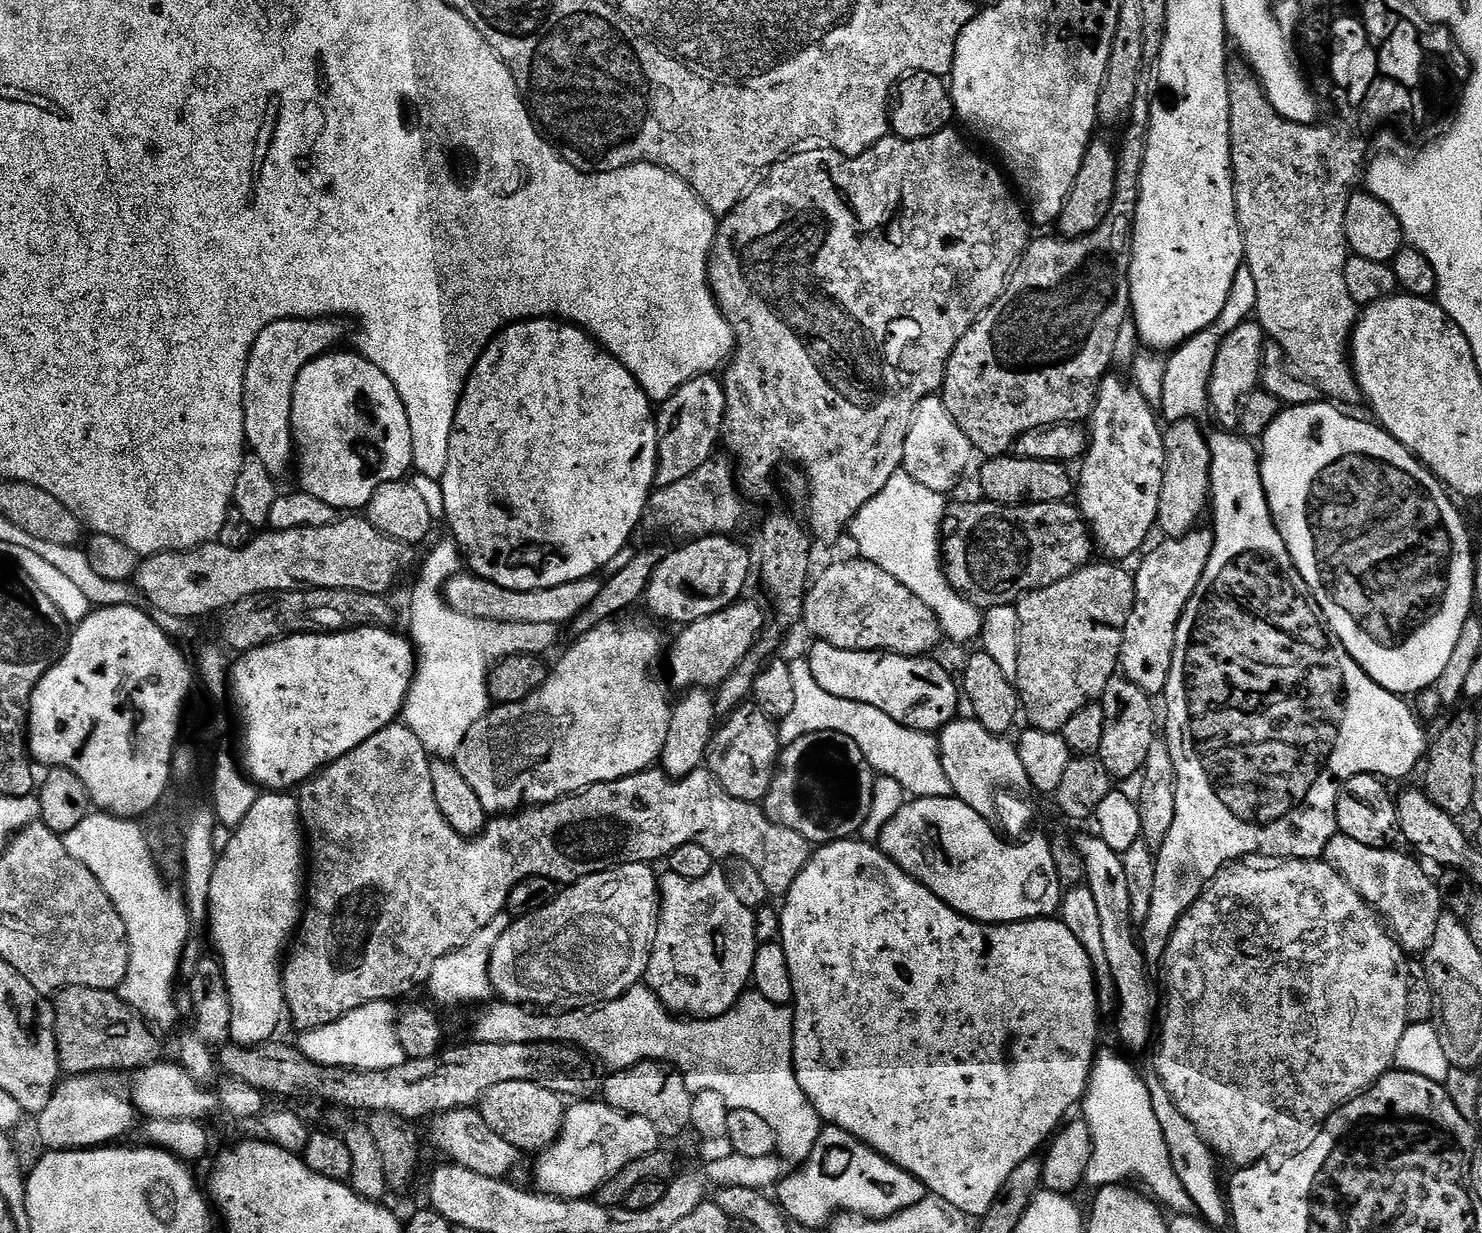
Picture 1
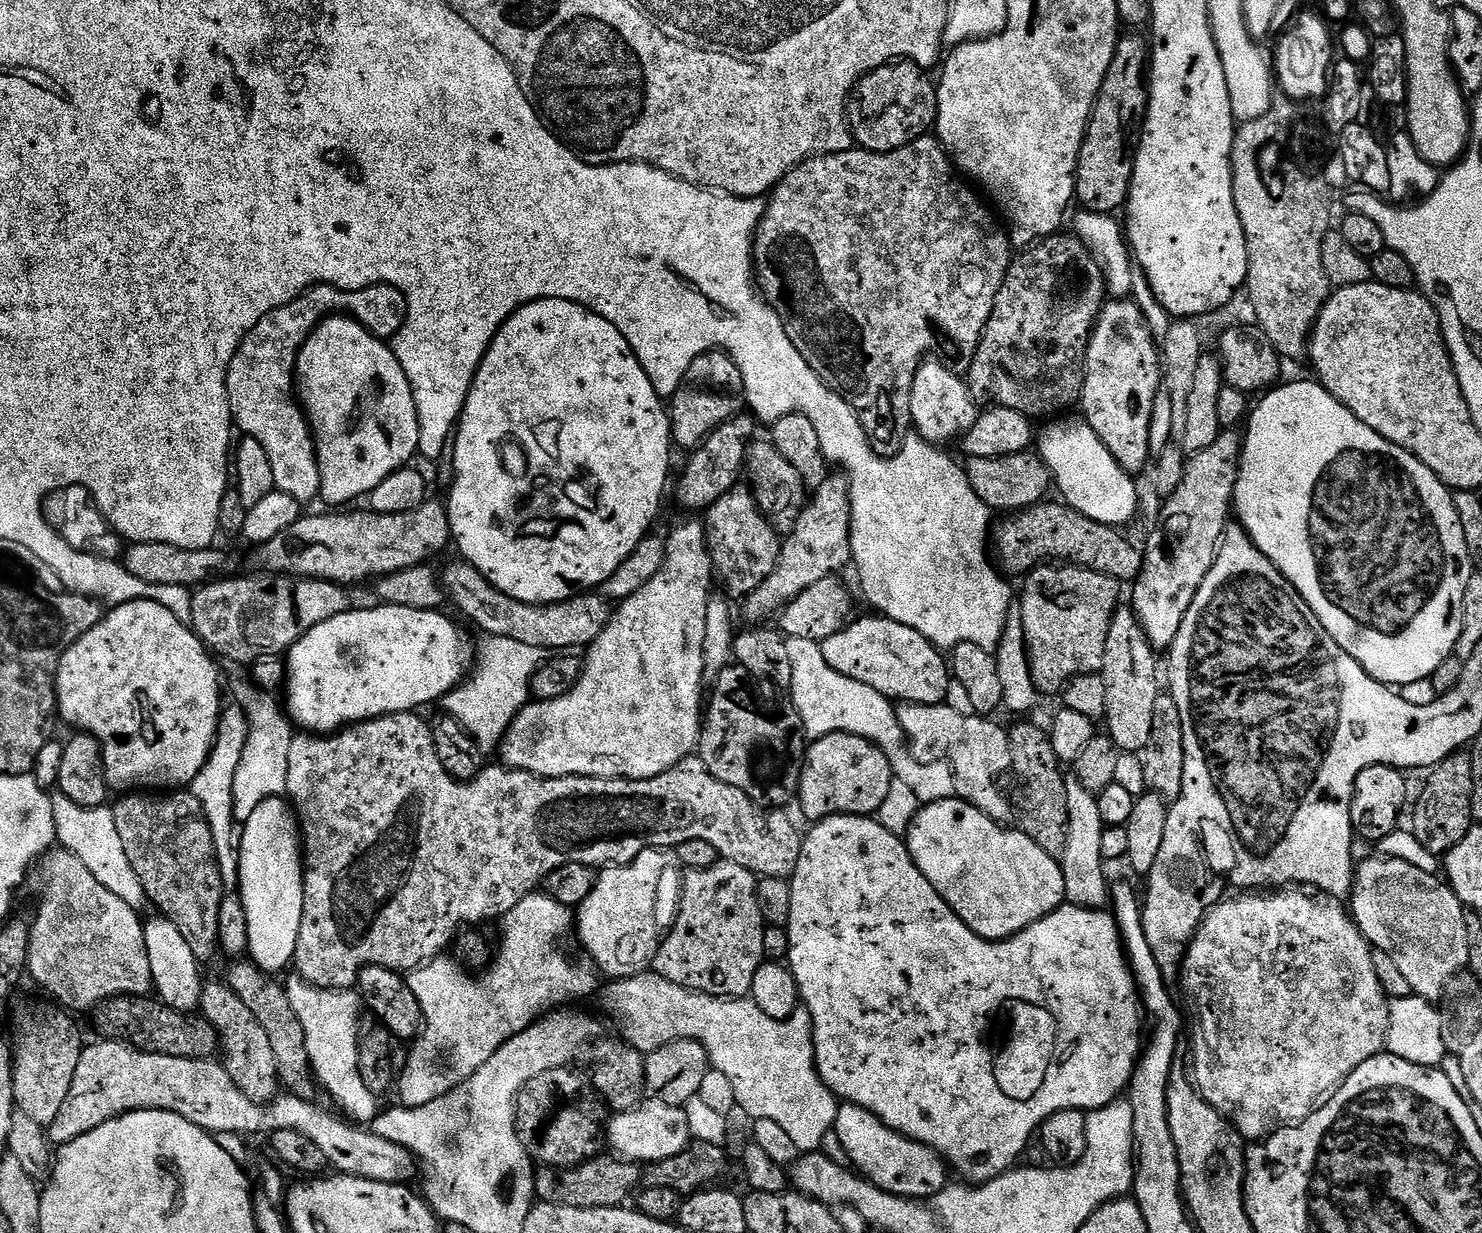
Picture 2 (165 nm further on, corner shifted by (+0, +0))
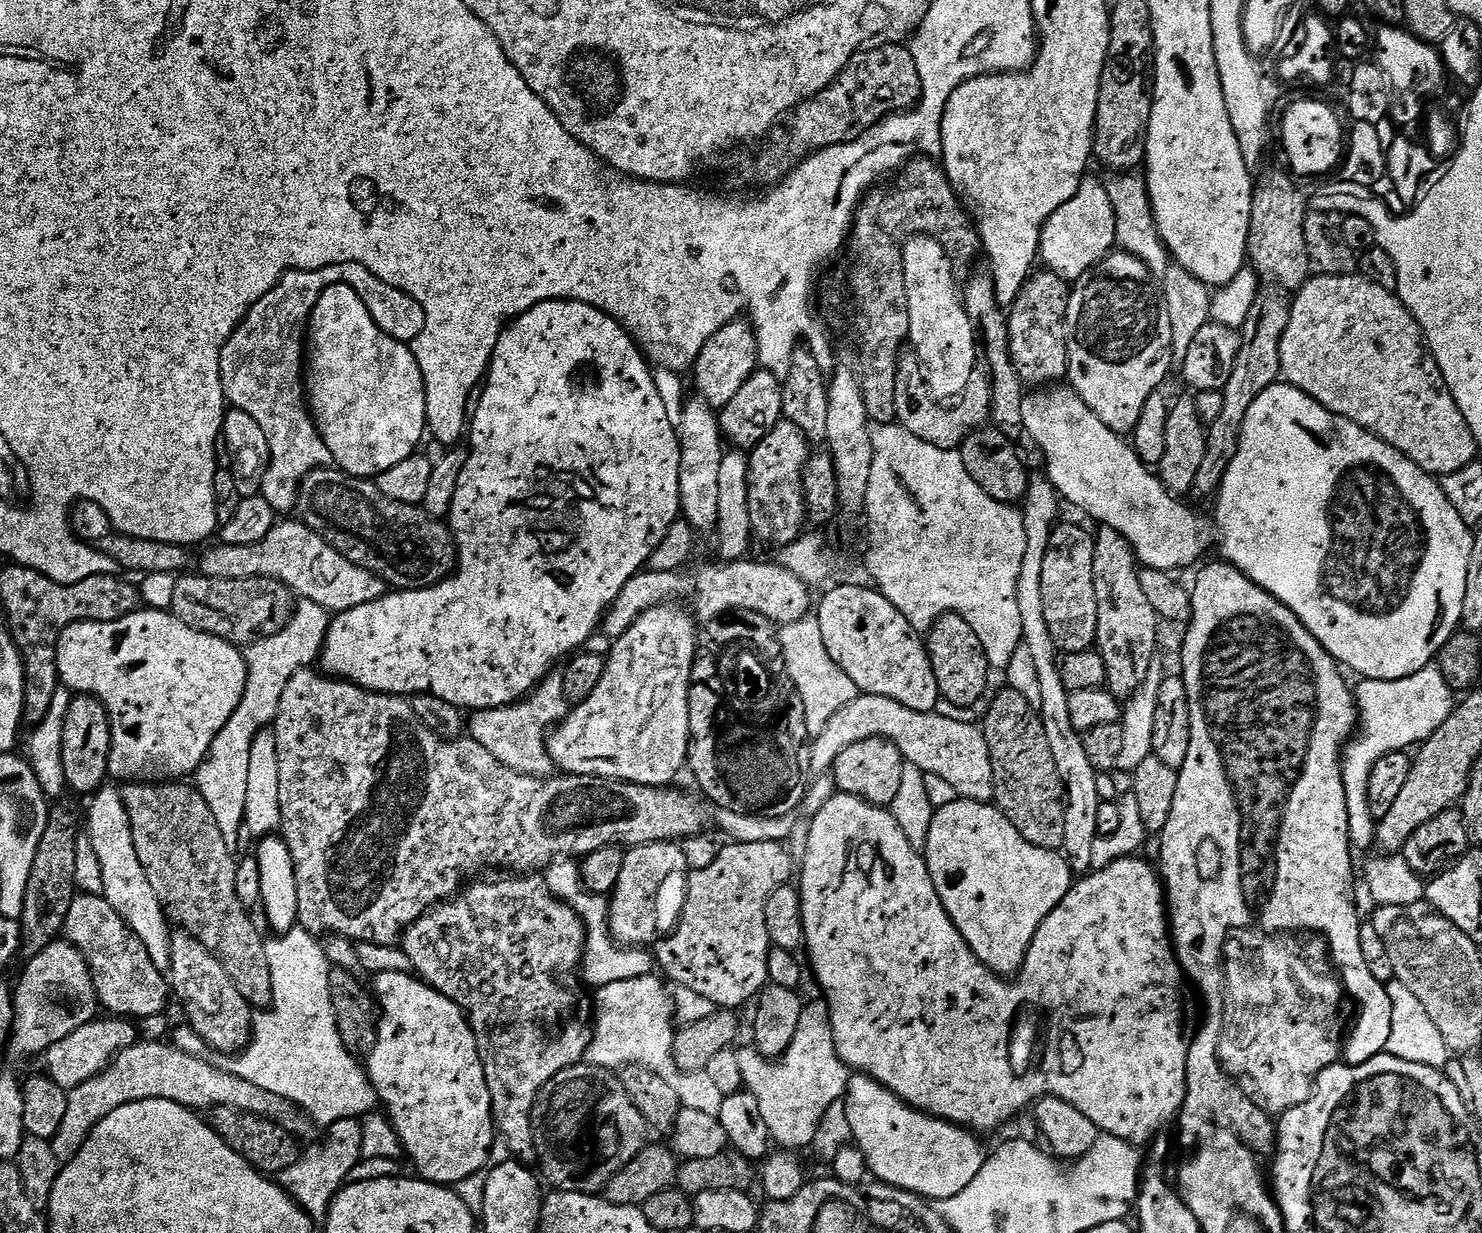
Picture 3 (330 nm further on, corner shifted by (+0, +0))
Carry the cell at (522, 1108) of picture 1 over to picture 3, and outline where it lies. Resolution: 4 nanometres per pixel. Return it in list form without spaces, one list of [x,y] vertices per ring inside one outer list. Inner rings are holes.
[[[581,1062],[575,1064],[572,1068],[562,1070],[554,1078],[550,1078],[550,1082],[546,1082],[546,1086],[538,1094],[536,1104],[532,1107],[532,1141],[536,1147],[536,1160],[540,1168],[538,1172],[545,1181],[546,1179],[552,1183],[553,1189],[562,1192],[587,1192],[589,1194],[600,1194],[605,1191],[608,1183],[635,1158],[644,1146],[649,1143],[650,1129],[646,1121],[642,1118],[642,1114],[638,1110],[638,1106],[634,1106],[634,1102],[630,1098],[630,1094],[626,1094],[626,1090],[622,1086],[619,1075],[611,1068],[599,1068],[596,1064]]]

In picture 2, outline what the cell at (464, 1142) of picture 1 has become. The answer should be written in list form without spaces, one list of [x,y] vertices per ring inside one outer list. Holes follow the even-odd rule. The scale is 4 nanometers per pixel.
[[[599,1156],[576,1168],[560,1171],[540,1170],[535,1173],[536,1194],[545,1204],[570,1206],[582,1209],[621,1207],[633,1195],[642,1180],[641,1169],[629,1161],[609,1156]],[[633,1190],[633,1192],[632,1192]],[[632,1192],[632,1193],[631,1193]]]

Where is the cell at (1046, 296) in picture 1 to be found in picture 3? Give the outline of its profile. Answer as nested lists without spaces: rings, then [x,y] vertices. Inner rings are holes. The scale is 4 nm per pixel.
[[[1036,270],[1007,313],[1010,354],[1025,385],[1052,386],[1067,377],[1069,295],[1069,281],[1056,272]]]

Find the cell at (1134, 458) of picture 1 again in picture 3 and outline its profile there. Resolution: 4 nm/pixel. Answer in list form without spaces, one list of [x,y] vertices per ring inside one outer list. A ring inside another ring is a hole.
[[[1113,250],[1071,285],[1067,383],[1110,430],[1135,433],[1146,402],[1174,368],[1170,315],[1157,277],[1128,252]]]

